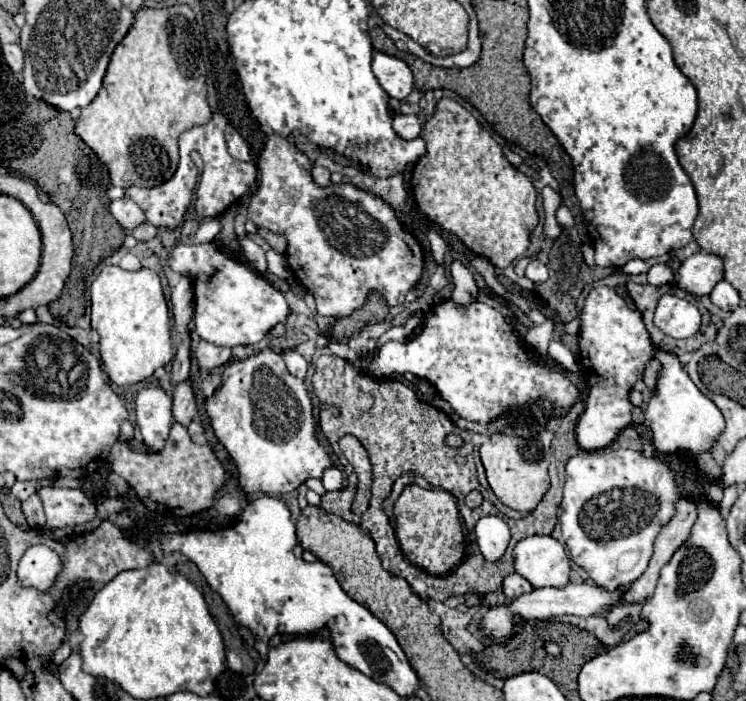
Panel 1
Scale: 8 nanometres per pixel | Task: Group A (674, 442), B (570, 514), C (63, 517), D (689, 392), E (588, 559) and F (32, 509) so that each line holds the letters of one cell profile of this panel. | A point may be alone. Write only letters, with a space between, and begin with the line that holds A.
A D
B E
C
F

